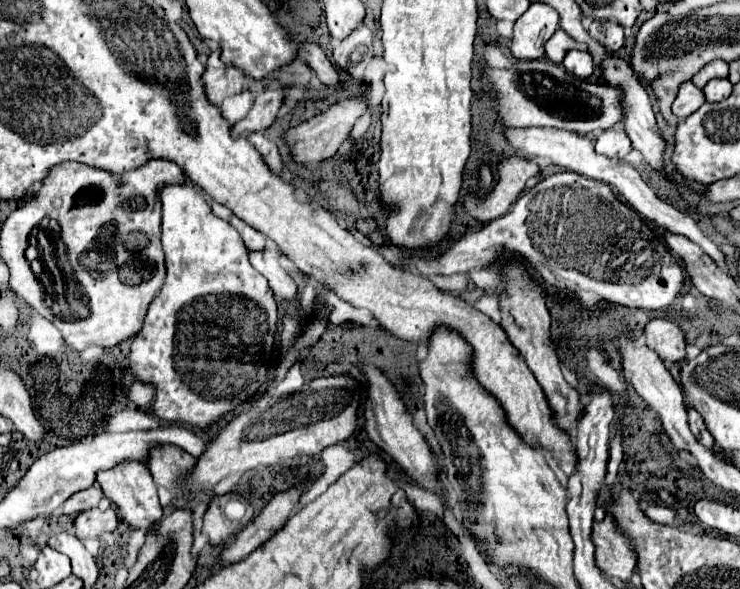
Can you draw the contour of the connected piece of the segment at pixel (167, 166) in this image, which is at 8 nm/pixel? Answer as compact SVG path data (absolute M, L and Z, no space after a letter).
M155 159L155 161L147 161L147 165L141 165L139 169L127 171L125 175L125 183L139 183L141 187L155 187L155 185L165 185L165 183L183 183L183 171L173 165L171 161L163 161L163 159Z

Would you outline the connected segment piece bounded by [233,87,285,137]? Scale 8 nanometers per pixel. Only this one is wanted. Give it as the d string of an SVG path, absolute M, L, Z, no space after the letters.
M271 87L263 91L255 99L251 111L239 123L233 125L233 135L237 137L257 129L267 129L275 121L279 109L283 107L283 99L285 99L285 91L281 87Z

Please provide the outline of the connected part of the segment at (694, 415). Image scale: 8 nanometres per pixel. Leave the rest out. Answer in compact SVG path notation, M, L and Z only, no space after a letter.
M689 407L687 411L689 411L689 427L691 427L693 435L695 435L699 441L703 441L703 445L711 447L711 445L713 445L713 437L711 437L711 433L709 433L707 427L705 427L703 417L695 411L695 407Z

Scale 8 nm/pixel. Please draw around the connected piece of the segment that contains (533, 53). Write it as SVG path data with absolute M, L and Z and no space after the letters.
M531 3L529 9L515 21L511 53L515 59L541 59L547 39L557 31L559 15L543 3Z

